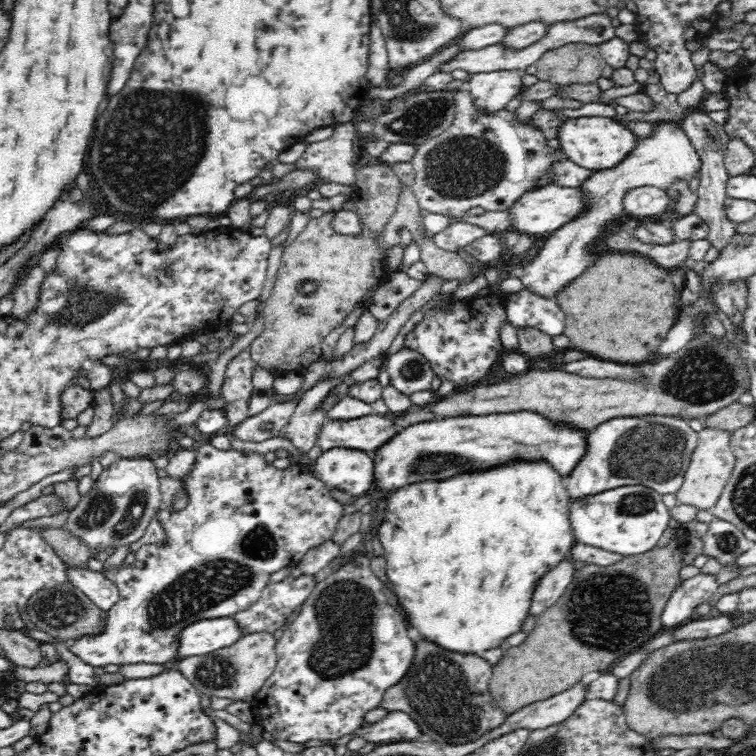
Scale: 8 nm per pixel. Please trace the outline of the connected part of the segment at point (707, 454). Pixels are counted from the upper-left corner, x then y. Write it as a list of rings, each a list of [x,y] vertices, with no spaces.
[[[706,426],[697,433],[698,446],[692,454],[684,485],[675,498],[679,504],[695,506],[700,510],[710,510],[717,503],[731,477],[736,464],[736,453],[732,449],[732,433],[730,431]]]

